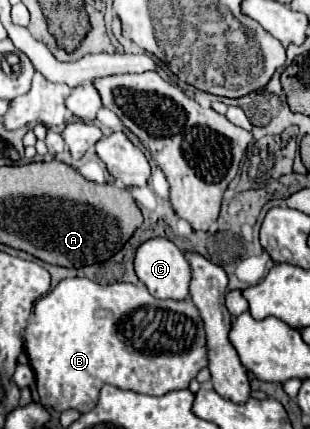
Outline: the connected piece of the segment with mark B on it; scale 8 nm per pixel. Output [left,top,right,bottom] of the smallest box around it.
[23,278,209,412]

